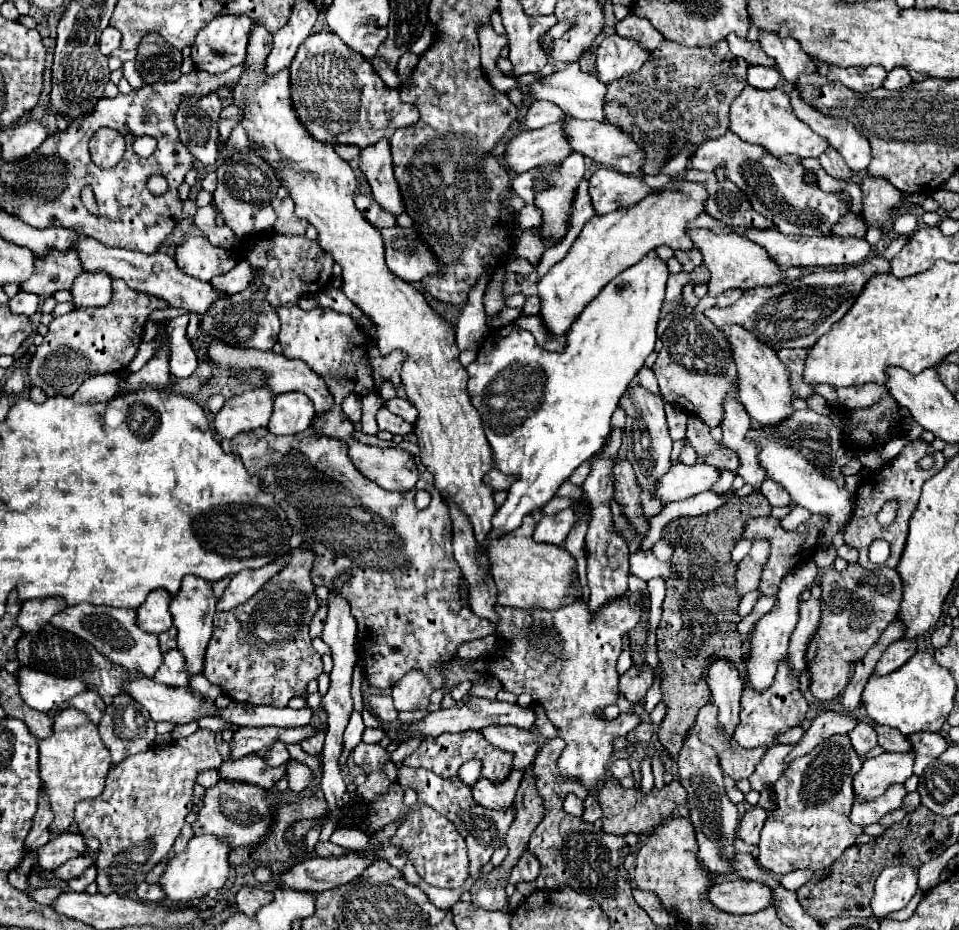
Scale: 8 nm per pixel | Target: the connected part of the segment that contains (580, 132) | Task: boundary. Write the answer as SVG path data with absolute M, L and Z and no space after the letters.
M563 118L563 132L569 142L569 146L575 152L581 152L583 156L603 164L605 168L619 170L623 174L639 174L645 154L643 150L633 142L629 134L623 134L617 126L611 126L607 122L593 122L593 120L577 120L577 118Z

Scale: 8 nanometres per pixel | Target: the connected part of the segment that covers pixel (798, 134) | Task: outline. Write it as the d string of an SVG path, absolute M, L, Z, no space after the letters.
M745 86L741 96L731 104L731 132L735 132L739 138L743 138L749 144L763 146L769 154L785 156L793 154L799 158L819 158L829 148L829 142L815 134L805 122L797 120L789 102L789 94L781 88L773 90L757 90L753 86Z

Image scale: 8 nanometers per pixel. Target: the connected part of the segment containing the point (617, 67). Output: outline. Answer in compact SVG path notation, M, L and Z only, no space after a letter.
M617 34L607 36L597 48L597 78L603 84L611 84L613 80L637 72L645 60L649 60L649 50L645 50L639 42L631 38L621 38Z

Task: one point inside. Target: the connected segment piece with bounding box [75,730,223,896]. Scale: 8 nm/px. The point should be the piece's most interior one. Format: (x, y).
(147, 796)

